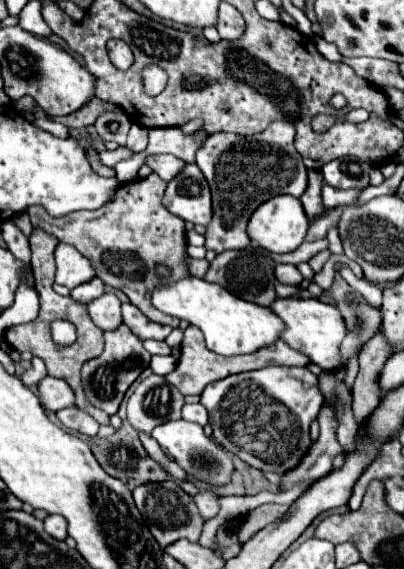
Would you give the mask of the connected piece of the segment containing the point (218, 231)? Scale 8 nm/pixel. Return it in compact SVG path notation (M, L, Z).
M272 123L266 131L248 137L236 133L214 133L206 139L204 147L198 149L196 165L208 179L214 209L214 217L206 227L204 247L216 253L250 247L246 223L252 211L274 195L288 193L300 197L308 183L306 167L294 147L294 127L290 123Z

